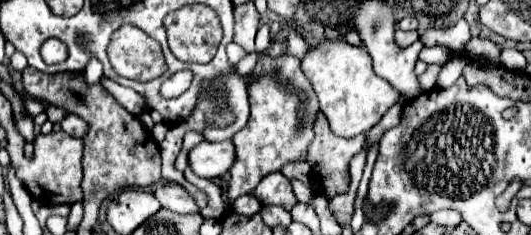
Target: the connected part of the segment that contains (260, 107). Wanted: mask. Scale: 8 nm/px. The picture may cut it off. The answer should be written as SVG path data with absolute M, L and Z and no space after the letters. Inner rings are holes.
M261 25L255 37L255 51L261 57L253 73L249 75L251 81L247 85L251 115L243 131L239 131L233 137L235 163L229 169L229 181L227 181L229 205L237 197L251 193L265 175L273 171L281 171L283 165L295 159L305 159L307 147L311 145L311 139L315 137L313 125L319 115L319 103L317 103L317 95L309 79L303 75L299 67L299 59L291 55L269 57L265 55L269 47L271 47L269 27Z

